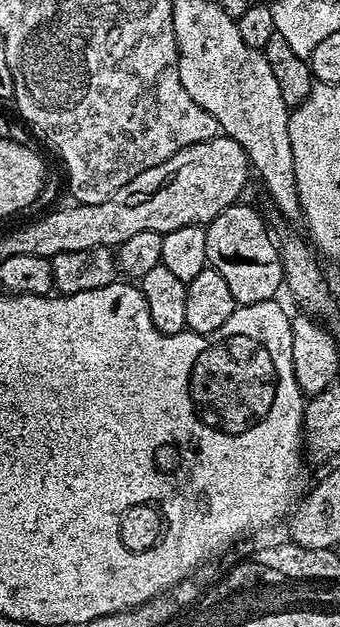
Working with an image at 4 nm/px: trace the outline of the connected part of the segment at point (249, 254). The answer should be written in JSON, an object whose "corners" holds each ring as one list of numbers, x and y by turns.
{"corners":[[236,203,225,207,221,215,217,215,213,220,208,221,205,228,205,255,210,268,216,269,229,286,229,292,233,294,236,306,252,305,262,301,272,300,276,296,278,289,284,288,283,268,281,267,281,255,276,238,273,236,262,212,258,213,251,205]]}

